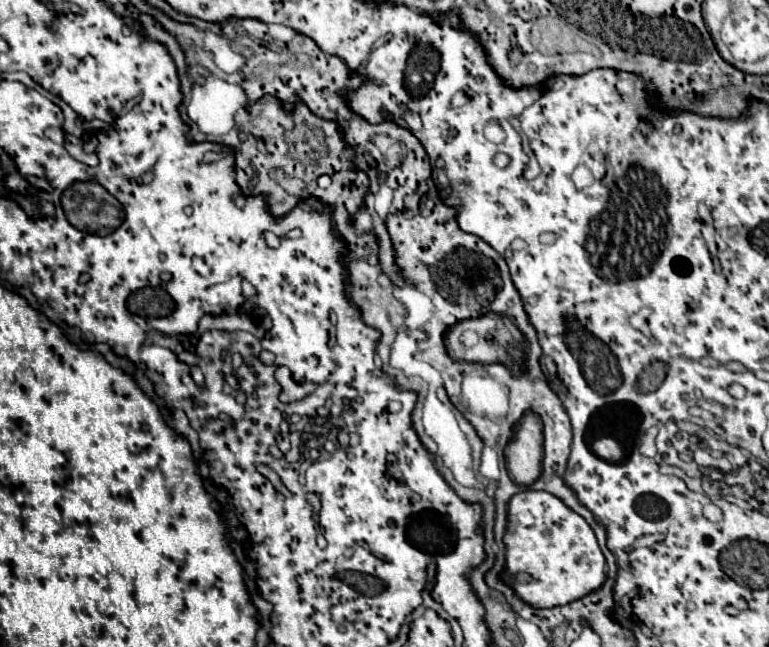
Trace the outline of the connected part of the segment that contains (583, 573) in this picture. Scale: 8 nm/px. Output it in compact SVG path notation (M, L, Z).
M521 491L509 501L505 533L505 581L533 607L555 607L577 601L605 583L607 561L589 523L569 509L559 497L545 491Z

